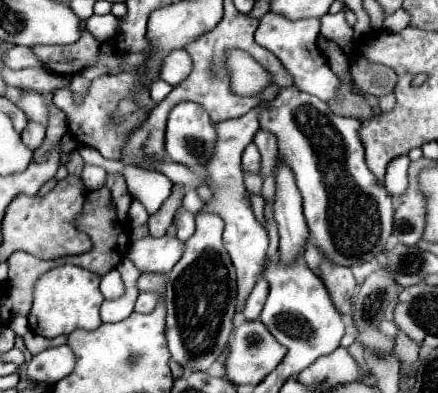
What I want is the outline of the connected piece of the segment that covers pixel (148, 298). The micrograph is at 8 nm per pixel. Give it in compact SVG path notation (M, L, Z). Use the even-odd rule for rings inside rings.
M146 291L146 293L140 293L138 295L138 301L136 301L136 307L134 307L134 311L138 311L138 313L150 313L150 311L154 311L154 307L158 305L158 299L160 295L158 293L150 293L150 291Z

